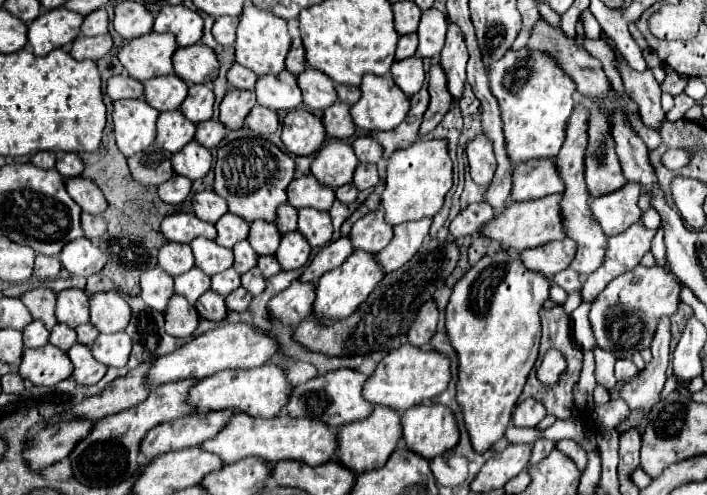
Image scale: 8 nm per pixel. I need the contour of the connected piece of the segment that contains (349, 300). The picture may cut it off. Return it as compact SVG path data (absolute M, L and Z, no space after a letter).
M354 250L344 264L340 264L336 270L330 270L328 274L324 274L324 278L318 280L314 314L324 316L328 322L350 316L370 296L370 292L378 286L382 278L384 278L384 270L380 270L380 264L376 264L376 256Z

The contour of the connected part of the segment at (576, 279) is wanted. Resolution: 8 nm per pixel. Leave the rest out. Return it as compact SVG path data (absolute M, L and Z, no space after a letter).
M566 268L564 272L556 274L556 276L552 278L552 282L554 282L554 284L558 284L560 288L564 288L568 294L572 294L572 292L580 292L580 290L582 290L580 276L578 276L572 268Z

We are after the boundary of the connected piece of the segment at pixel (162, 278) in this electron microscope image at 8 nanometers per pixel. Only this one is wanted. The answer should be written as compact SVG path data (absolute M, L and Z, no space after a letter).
M162 268L148 270L140 276L140 296L154 310L164 312L168 298L174 294L174 280Z

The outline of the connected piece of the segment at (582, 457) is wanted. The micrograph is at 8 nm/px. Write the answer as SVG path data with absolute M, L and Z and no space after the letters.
M563 439L556 442L555 447L574 460L580 472L584 472L587 455L584 449L573 440Z

